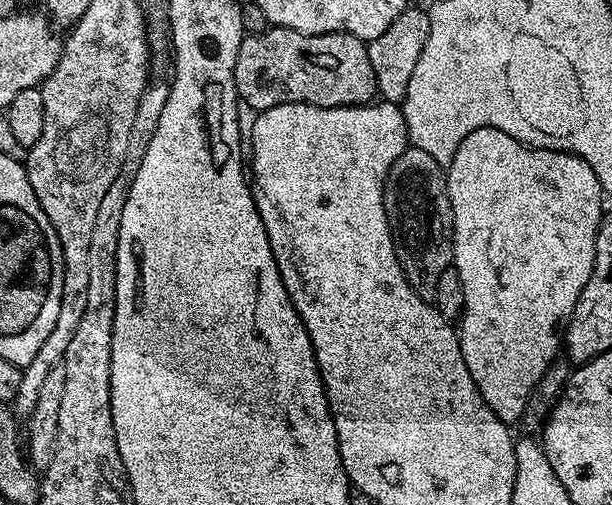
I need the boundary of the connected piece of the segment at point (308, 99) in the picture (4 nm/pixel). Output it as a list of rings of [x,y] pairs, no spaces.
[[[266,27],[266,32],[246,35],[235,58],[235,86],[240,102],[259,112],[284,104],[314,104],[320,108],[356,108],[378,95],[375,69],[371,67],[366,41],[346,32],[328,32],[312,36],[290,28]]]

